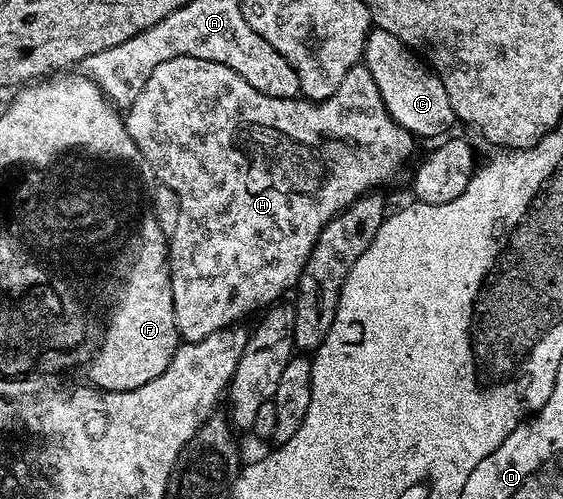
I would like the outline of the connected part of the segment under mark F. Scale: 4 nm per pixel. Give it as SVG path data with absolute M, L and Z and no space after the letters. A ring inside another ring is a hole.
M145 221L145 244L120 301L117 322L109 335L100 339L89 366L89 378L99 390L127 392L155 380L171 364L179 335L171 300L169 279L169 243L163 229L154 221Z

